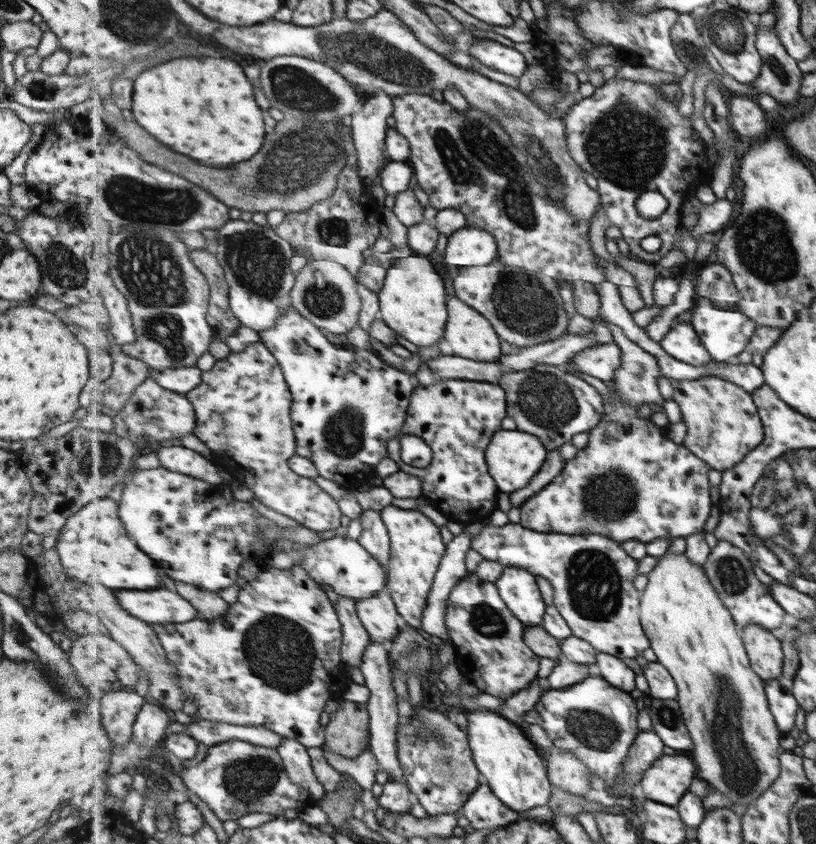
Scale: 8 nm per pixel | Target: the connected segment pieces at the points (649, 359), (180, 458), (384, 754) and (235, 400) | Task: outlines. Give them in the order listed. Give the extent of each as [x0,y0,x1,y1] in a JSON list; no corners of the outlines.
[[596,316,666,407],[157,445,224,484],[360,640,407,784],[186,341,343,532]]

